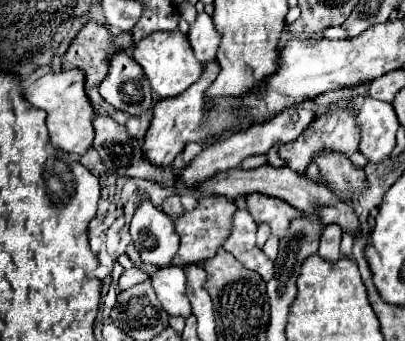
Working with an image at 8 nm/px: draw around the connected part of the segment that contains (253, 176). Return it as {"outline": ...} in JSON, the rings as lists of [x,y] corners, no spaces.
{"outline":[[[262,165],[262,167],[250,169],[250,171],[244,171],[244,169],[236,167],[236,169],[230,169],[226,173],[218,173],[216,177],[204,181],[200,185],[200,189],[204,193],[210,193],[210,195],[216,193],[216,195],[228,197],[230,201],[234,201],[238,195],[246,195],[246,193],[262,193],[262,195],[268,195],[268,197],[278,197],[278,199],[290,203],[292,207],[296,207],[296,209],[300,209],[304,213],[318,213],[324,223],[338,223],[344,231],[350,231],[354,235],[360,233],[358,217],[356,217],[354,209],[350,207],[350,203],[340,201],[338,195],[334,195],[332,189],[308,179],[302,173],[294,173],[290,167]]]}

